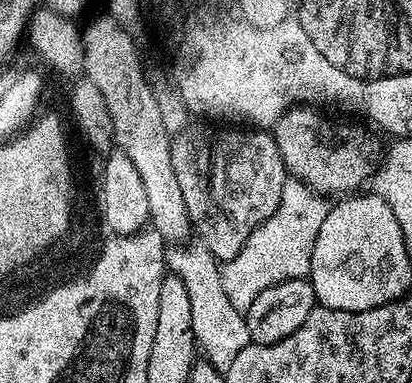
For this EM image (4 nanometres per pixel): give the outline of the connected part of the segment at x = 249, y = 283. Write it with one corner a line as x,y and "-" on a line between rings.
287,178
276,213
272,213
272,217
268,217
264,225
254,230
244,249
240,249
234,259
227,259
221,264
222,284
228,301
232,301
238,311
245,313
252,301
256,301
256,297
264,293
264,289
280,285
289,279
307,278
320,225
324,225
324,217
331,213
332,207
327,196
319,195
298,179

